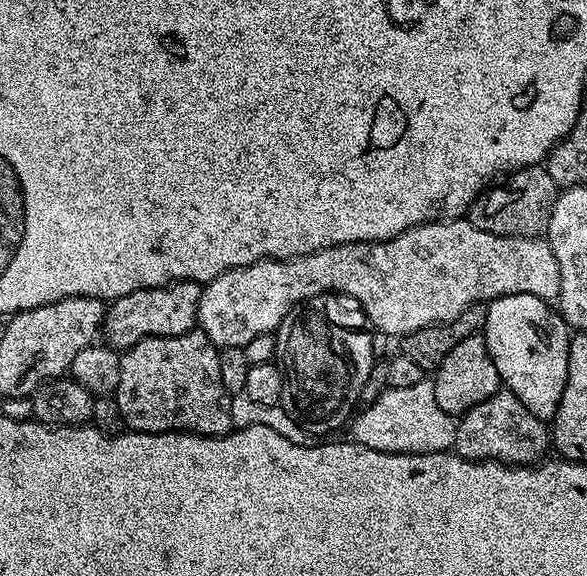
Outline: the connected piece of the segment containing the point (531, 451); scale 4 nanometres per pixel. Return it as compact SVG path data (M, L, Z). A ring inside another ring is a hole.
M506 389L493 393L493 397L489 397L489 401L481 401L481 405L473 405L473 409L458 416L457 424L454 450L462 459L505 463L509 467L530 467L546 456L543 454L553 443L548 424L533 417L533 413L517 401L515 394Z

